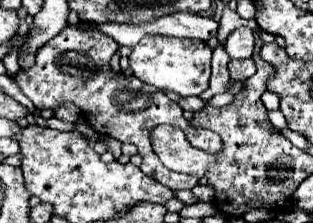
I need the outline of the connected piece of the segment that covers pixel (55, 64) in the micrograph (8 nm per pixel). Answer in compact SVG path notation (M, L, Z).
M66 26L62 34L56 34L50 42L46 42L46 46L42 46L42 50L36 52L36 64L32 68L18 72L16 82L38 110L56 108L62 102L72 102L78 108L82 108L86 122L100 136L110 136L120 142L134 144L142 156L142 172L154 178L156 182L162 182L170 190L194 188L198 184L198 178L188 174L174 174L158 160L150 146L150 132L160 124L182 126L190 144L208 152L218 152L222 148L218 134L214 134L212 130L192 128L188 120L182 116L182 108L158 88L146 86L144 82L138 82L138 78L134 76L116 74L110 68L110 58L116 50L118 44L98 30Z

